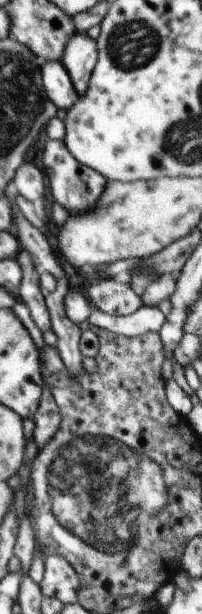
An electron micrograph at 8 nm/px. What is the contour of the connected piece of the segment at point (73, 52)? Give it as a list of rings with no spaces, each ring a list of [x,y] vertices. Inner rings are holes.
[[[77,33],[69,39],[61,63],[72,75],[77,92],[83,96],[89,88],[93,69],[97,65],[96,57],[100,57],[100,53],[96,53],[96,40],[92,41],[90,37],[82,37]]]

